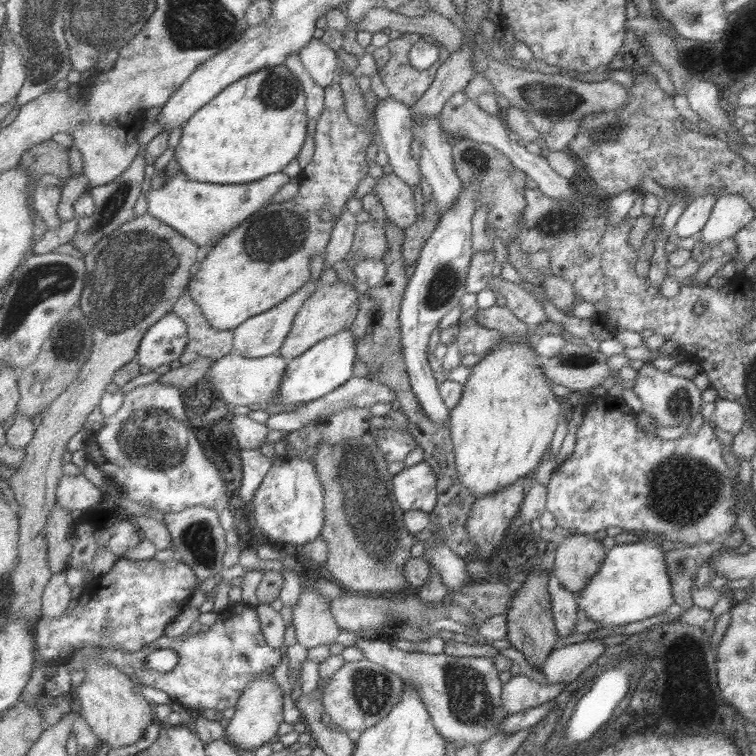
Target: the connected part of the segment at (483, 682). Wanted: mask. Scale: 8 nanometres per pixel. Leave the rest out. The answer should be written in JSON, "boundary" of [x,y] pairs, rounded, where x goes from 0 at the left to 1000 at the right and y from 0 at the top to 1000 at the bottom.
{"boundary":[[[471,840],[468,853],[481,862],[484,872],[505,878],[516,889],[525,890],[534,905],[548,905],[548,910],[553,910],[578,967],[593,981],[635,985],[661,970],[661,956],[675,947],[669,946],[663,929],[665,905],[659,897],[653,869],[536,862],[521,856],[519,848],[481,840]]]}

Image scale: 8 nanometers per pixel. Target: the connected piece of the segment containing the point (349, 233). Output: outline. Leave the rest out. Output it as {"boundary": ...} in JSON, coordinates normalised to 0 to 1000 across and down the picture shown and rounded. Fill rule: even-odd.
{"boundary":[[[468,259],[462,267],[460,279],[456,286],[447,291],[448,296],[440,308],[434,335],[431,335],[430,356],[442,354],[450,344],[455,344],[466,333],[471,320],[474,296],[474,282],[481,279],[483,267],[480,262]]]}

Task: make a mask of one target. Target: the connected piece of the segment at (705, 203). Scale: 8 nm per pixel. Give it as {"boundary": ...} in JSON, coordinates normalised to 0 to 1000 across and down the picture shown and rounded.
{"boundary":[[[939,253],[913,263],[890,307],[902,315],[925,311],[940,286],[947,263]]]}

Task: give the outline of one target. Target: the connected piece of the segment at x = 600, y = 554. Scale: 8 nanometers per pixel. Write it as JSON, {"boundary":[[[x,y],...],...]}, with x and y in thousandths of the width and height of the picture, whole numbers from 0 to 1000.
{"boundary":[[[751,705],[738,712],[735,742],[730,759],[743,775],[761,787],[791,758],[802,739],[803,728],[795,709],[776,705]]]}

